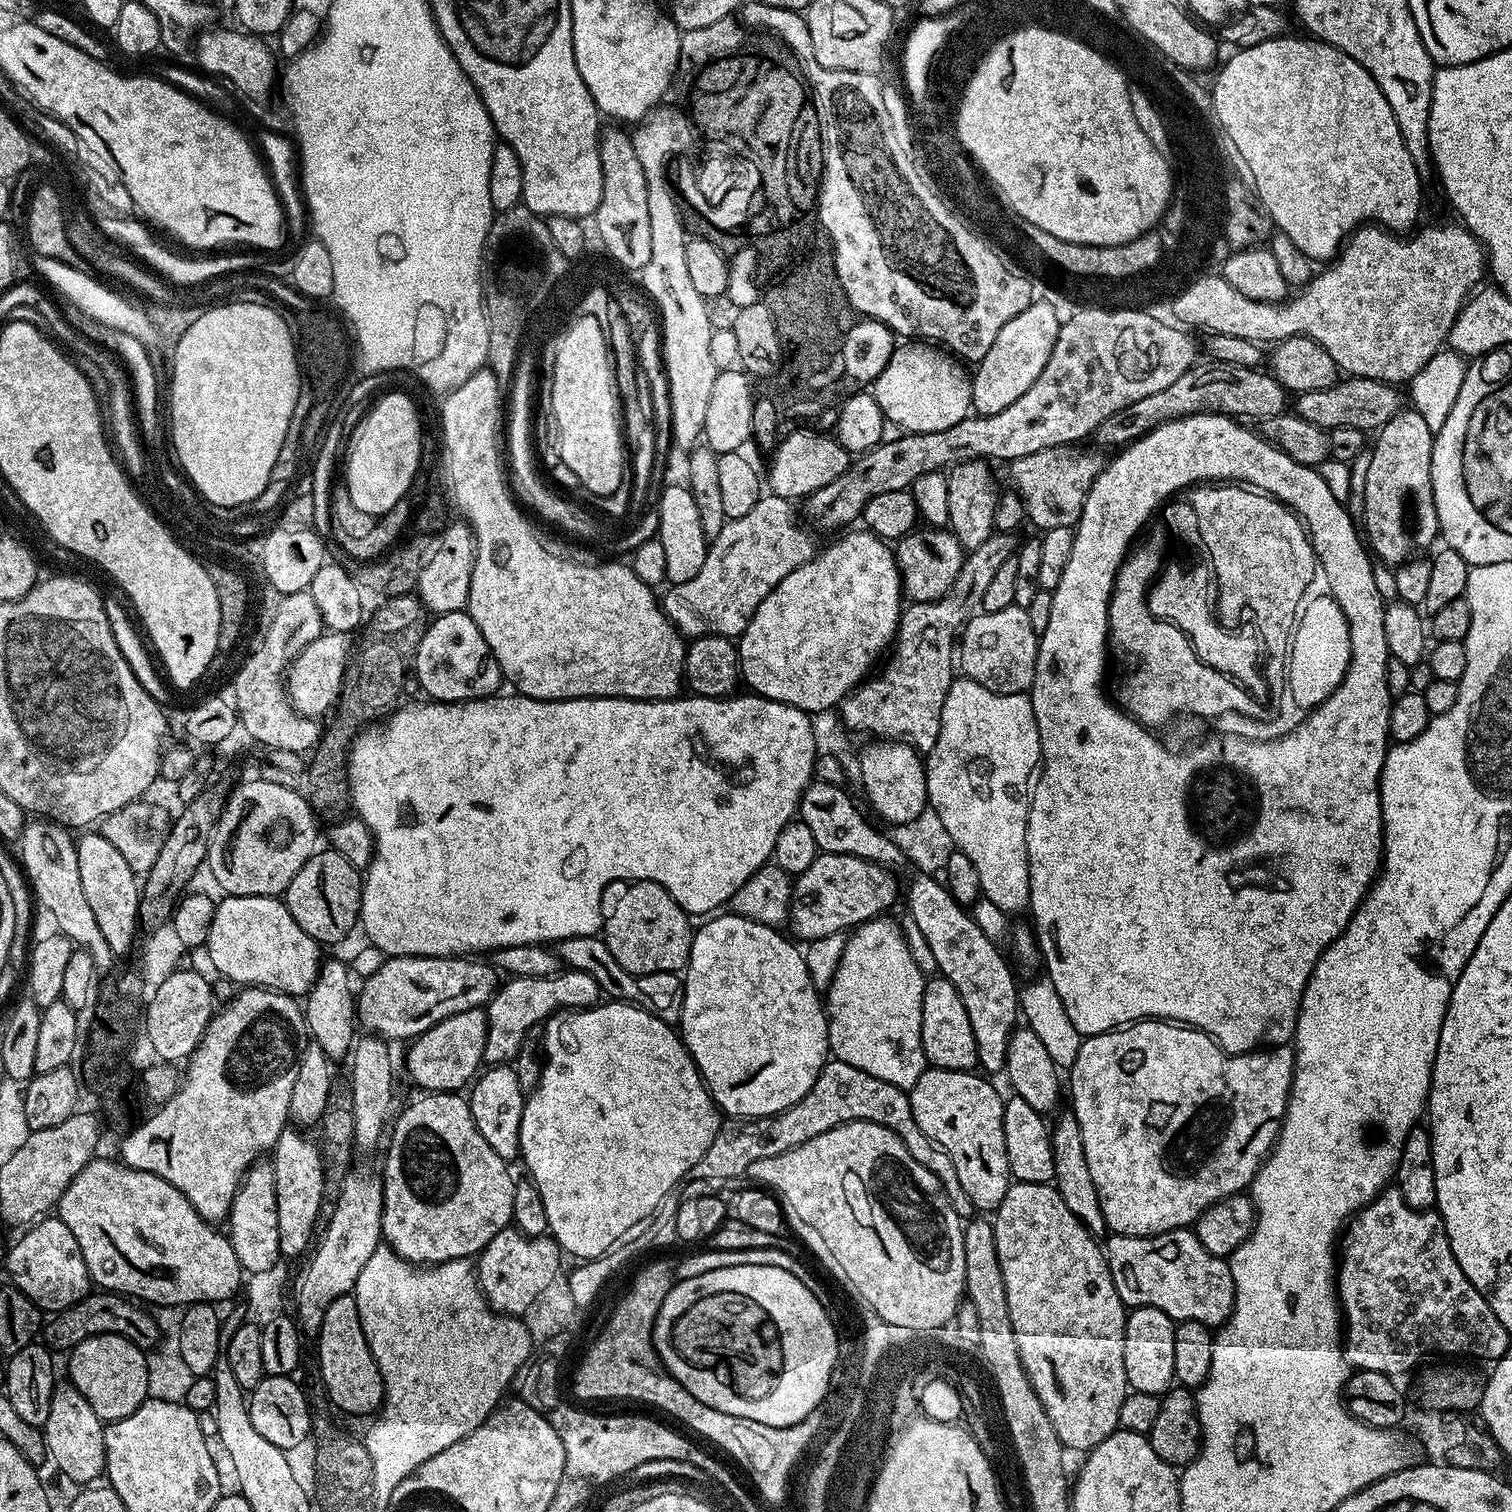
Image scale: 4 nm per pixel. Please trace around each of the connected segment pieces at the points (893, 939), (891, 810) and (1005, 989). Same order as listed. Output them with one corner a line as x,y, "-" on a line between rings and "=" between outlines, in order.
884,919
868,920
847,937
840,964
826,989
828,1046
835,1059
850,1062
850,1066
858,1066
858,1070
866,1070
882,1082
911,1090
926,1067
920,1033
926,976
912,961
901,925
=
876,738
860,752
860,780
877,814
889,825
908,824
929,807
926,767
921,753
903,740
=
928,874
917,877
906,888
906,912
918,922
918,927
934,954
939,975
949,980
954,990
958,990
962,1006
966,1006
966,1014
970,1014
979,1067
984,1067
985,1073
1003,1073
1008,1043
1013,1028
1017,1027
1018,1013
1021,1011
1018,983
1016,984
1011,970
1008,969
1009,961
1006,956
1004,961
1001,949
990,938
986,938
982,930
978,930
965,905
955,900
941,881
939,884
936,878

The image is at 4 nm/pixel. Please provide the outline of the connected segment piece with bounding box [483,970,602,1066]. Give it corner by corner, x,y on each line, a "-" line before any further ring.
561,970
556,976
546,978
514,976
505,979
486,1005
488,1033
483,1063
488,1066
504,1066
515,1061
530,1026
535,1023
544,1024
549,1016
558,1011
590,1008
601,1003
601,1000
602,993
598,982
594,982
590,974
581,972

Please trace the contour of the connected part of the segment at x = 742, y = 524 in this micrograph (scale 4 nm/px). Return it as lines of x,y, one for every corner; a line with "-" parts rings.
773,494
761,495
754,507
742,518
727,519
722,532
709,543
706,560
702,569
690,580
673,585
665,597
662,607
669,620
676,625
681,635
696,639
699,636
726,636
738,638
744,632
758,606
765,600
766,594
806,561
812,560
816,546
812,536
796,521
793,501

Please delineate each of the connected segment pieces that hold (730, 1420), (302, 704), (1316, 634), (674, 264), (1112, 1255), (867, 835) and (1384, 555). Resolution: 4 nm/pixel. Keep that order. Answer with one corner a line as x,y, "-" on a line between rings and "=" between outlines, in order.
819,1406
795,1425
770,1427
712,1409
708,1414
708,1420
704,1420
704,1424
700,1422
700,1431
696,1436
710,1440
730,1457
735,1458
737,1464
746,1470
763,1503
780,1504
788,1494
788,1480
798,1458
824,1424
825,1411
827,1411
825,1407
=
325,631
296,655
296,659
286,669
286,696
297,712
320,718
323,717
323,712
333,711
334,705
340,699
344,672
353,649
354,640
349,633
=
1330,594
1305,599
1292,629
1287,655
1287,695
1303,710
1317,708
1342,682
1350,662
1350,630
1342,614
1342,606
=
664,107
653,108
633,127
636,129
631,129
630,135
634,154
638,154
638,162
642,165
642,174
646,174
646,207
650,214
650,262
646,262
642,269
644,288
652,295
651,303
656,308
660,307
658,320
662,325
663,370
667,373
669,402
674,413
674,444
676,448
688,450
701,439
706,406
710,403
710,390
718,370
710,358
714,323
708,317
709,301
694,290
686,267
688,240
684,236
684,224
680,221
681,205
670,179
670,168
668,172
668,163
672,159
673,163
693,147
691,144
695,142
697,133
689,117
687,120
678,109
=
1191,1227
1175,1228
1157,1236
1107,1237
1106,1259
1120,1301
1132,1308
1157,1308
1173,1322
1193,1320
1219,1329
1232,1312
1234,1290
1228,1260
1210,1254
=
816,778
802,794
798,816
806,826
810,826
810,834
814,834
817,849
820,852
850,854
885,866
901,863
900,850
891,840
889,833
872,828
871,822
856,809
855,802
843,792
842,788
839,783
831,784
=
1401,410
1378,429
1374,439
1376,445
1371,445
1370,470
1366,475
1362,532
1375,559
1399,566
1419,557
1423,553
1420,551
1440,536
1432,489
1434,434
1420,412

